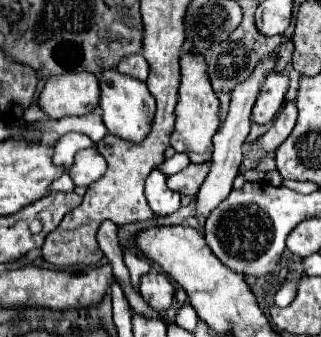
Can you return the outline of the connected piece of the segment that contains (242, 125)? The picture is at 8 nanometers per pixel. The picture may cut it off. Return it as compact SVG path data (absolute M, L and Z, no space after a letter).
M276 51L268 53L264 59L260 59L260 63L256 65L256 69L252 71L252 75L238 83L232 91L232 99L230 99L230 109L228 109L228 117L226 121L220 125L218 133L214 135L214 155L212 155L212 167L210 167L210 173L204 181L204 185L200 187L200 191L196 193L196 219L204 221L226 197L228 193L232 191L232 181L234 177L238 175L238 167L240 167L240 161L242 161L242 149L244 149L244 141L250 133L250 123L252 123L252 107L254 107L254 101L258 99L258 93L260 93L260 87L264 85L264 79L266 75L270 75L276 67Z

